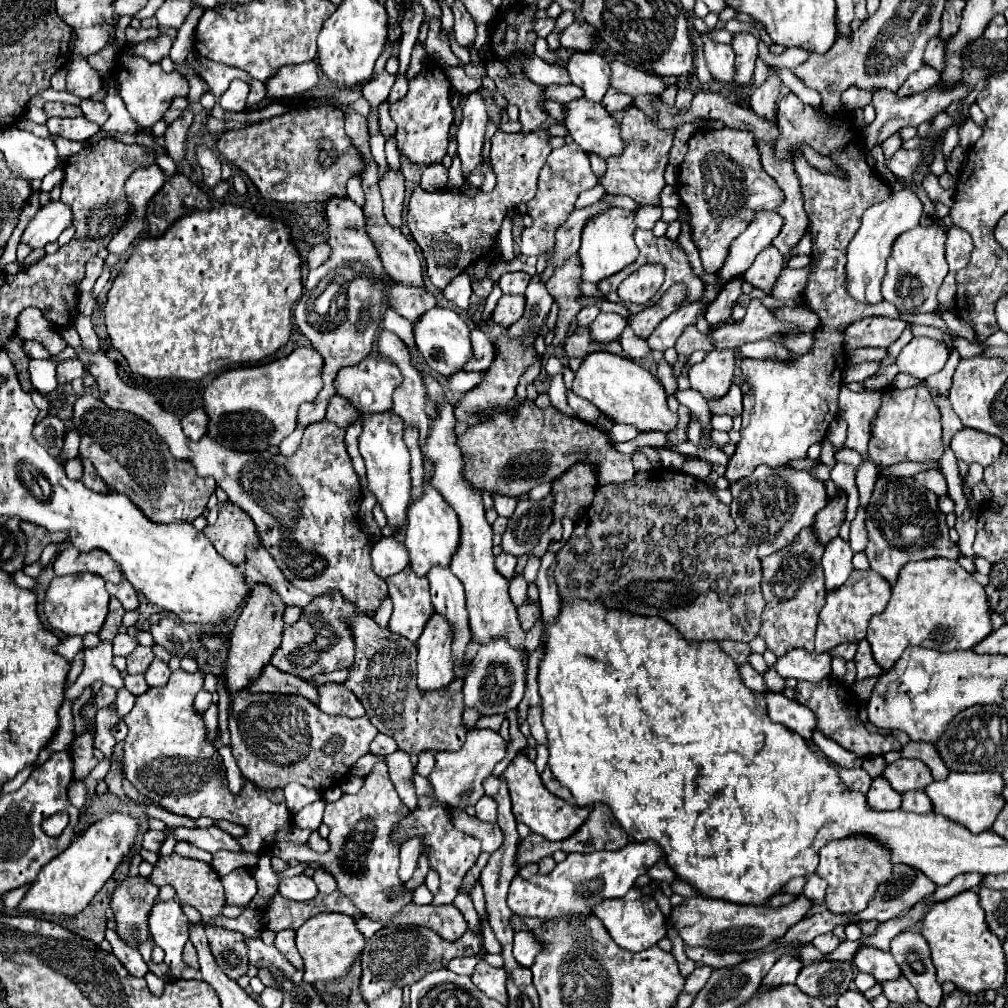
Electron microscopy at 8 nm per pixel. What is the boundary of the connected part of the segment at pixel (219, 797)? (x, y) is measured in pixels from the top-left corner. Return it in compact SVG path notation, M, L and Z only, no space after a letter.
M174 670L168 684L160 688L148 688L144 694L136 696L134 708L130 714L124 716L124 722L128 726L128 736L124 742L124 776L132 782L132 786L146 796L152 804L180 816L190 816L190 818L224 818L234 824L240 824L246 828L244 836L238 836L238 844L242 852L264 852L274 846L276 842L276 832L278 830L288 830L292 826L292 814L286 810L284 794L282 790L258 790L254 788L254 782L244 778L244 786L240 794L232 794L228 788L226 780L226 770L222 766L222 756L214 748L214 744L208 740L208 732L202 720L202 714L194 710L192 700L194 696L202 690L204 682L204 672L194 672L188 674L184 670Z

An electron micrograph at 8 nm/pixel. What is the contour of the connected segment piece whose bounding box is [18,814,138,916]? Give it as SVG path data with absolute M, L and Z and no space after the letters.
M110 814L104 820L92 824L58 858L42 866L36 882L30 884L18 908L26 912L76 916L98 894L98 890L114 874L116 866L124 860L124 856L132 852L136 830L138 830L138 820L126 814Z

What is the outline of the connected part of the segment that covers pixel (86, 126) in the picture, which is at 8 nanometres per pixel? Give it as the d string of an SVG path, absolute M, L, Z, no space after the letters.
M84 116L78 118L58 118L58 120L48 120L46 124L52 134L58 134L66 140L78 140L84 142L90 136L94 136L100 128L92 122L88 122Z

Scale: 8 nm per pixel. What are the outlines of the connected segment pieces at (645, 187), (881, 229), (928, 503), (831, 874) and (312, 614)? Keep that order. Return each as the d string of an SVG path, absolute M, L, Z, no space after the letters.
M630 106L620 122L620 134L626 148L618 158L606 160L606 172L598 176L598 184L604 186L608 194L630 196L638 206L658 204L658 194L664 182L664 168L668 164L668 152L674 140L674 130L660 130L652 120L648 120L640 110Z
M904 188L902 192L892 194L888 200L870 206L862 216L862 226L856 232L856 236L850 240L850 246L846 250L846 290L848 294L862 302L862 304L876 304L882 302L880 284L886 274L886 258L890 256L892 242L898 234L918 226L922 216L922 202L916 194L912 194L910 188Z
M882 476L876 480L870 502L866 506L866 532L868 544L864 554L868 556L870 568L882 574L890 584L896 582L896 576L906 562L936 556L958 558L958 546L948 538L946 514L938 510L938 496L926 490L914 476Z
M852 834L850 838L830 840L830 844L820 850L820 864L816 868L816 874L828 882L828 910L834 914L862 912L870 904L870 898L874 898L878 882L886 882L886 878L890 878L892 866L890 850L886 850L880 842L874 842L874 838L866 838L866 834Z
M330 592L314 598L310 606L300 612L300 618L284 628L282 644L274 652L274 658L270 658L270 664L302 680L310 680L314 674L320 672L350 668L354 662L356 646L348 618L354 614L362 614L362 612L354 608L352 602L346 602L346 598L342 598L338 592Z

